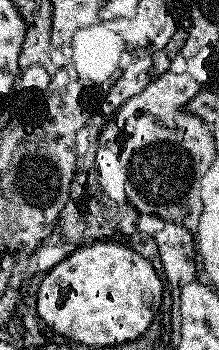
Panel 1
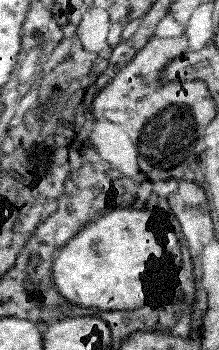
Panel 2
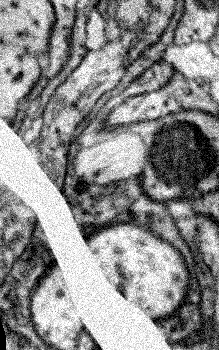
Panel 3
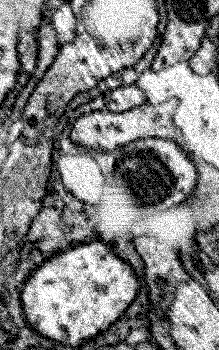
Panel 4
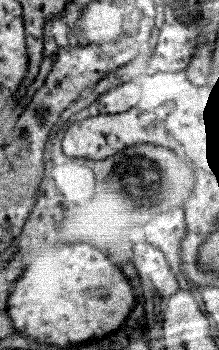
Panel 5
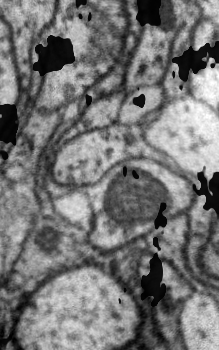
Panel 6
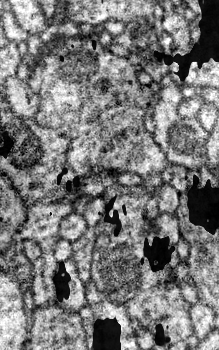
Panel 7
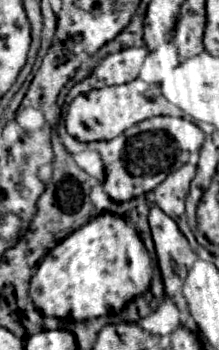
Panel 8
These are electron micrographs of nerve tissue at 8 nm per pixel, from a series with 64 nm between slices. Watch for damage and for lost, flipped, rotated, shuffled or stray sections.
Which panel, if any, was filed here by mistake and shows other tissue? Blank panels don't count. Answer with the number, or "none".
7

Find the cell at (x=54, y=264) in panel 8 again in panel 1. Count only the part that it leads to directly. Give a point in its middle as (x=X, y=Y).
(x=91, y=296)

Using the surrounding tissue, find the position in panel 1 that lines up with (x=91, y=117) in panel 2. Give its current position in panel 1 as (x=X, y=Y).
(x=91, y=145)

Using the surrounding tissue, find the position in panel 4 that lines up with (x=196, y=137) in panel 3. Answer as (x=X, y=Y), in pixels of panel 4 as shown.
(x=156, y=161)

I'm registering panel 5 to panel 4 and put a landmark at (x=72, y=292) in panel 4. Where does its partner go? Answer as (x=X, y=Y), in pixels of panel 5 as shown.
(x=62, y=293)

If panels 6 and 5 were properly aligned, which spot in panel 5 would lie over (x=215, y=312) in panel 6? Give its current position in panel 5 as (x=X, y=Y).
(x=194, y=320)

